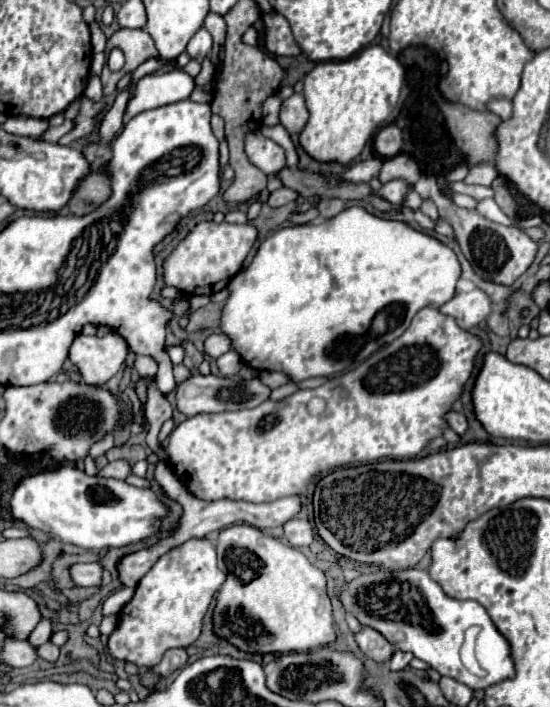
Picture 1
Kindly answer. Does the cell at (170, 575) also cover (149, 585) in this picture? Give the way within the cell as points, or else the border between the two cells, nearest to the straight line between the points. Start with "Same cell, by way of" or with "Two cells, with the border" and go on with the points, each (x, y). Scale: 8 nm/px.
Same cell, by way of (159, 580)

